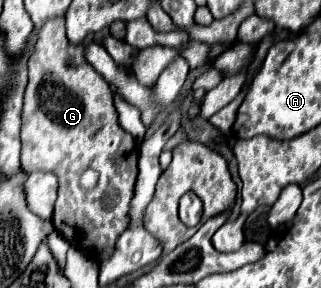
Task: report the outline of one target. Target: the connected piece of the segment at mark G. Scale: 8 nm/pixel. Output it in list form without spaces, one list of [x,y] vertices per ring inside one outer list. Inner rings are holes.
[[[54,18],[46,22],[46,26],[38,34],[36,48],[28,62],[28,86],[24,94],[24,110],[22,110],[22,170],[26,174],[32,174],[36,170],[52,172],[58,178],[58,198],[54,204],[52,224],[54,228],[72,244],[88,254],[92,254],[96,260],[106,260],[112,254],[112,248],[116,246],[116,240],[120,238],[120,232],[128,226],[128,208],[132,198],[132,188],[138,176],[138,160],[136,160],[136,148],[134,138],[122,130],[118,124],[118,112],[112,102],[112,94],[108,92],[108,82],[94,70],[94,66],[86,60],[84,50],[88,44],[92,44],[94,36],[88,36],[88,40],[82,40],[80,44],[70,44],[66,36],[66,20]],[[94,168],[100,174],[100,180],[96,184],[96,192],[86,194],[80,188],[80,176],[84,170]]]

